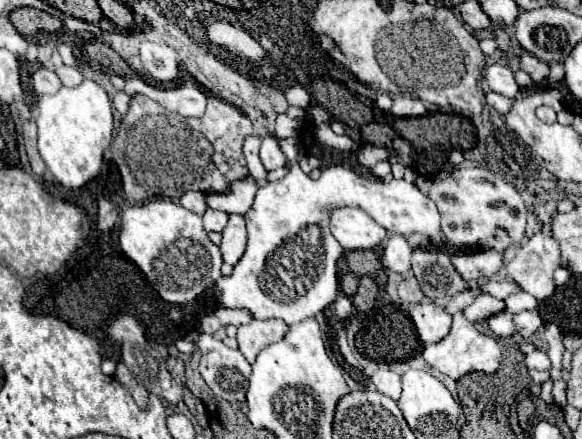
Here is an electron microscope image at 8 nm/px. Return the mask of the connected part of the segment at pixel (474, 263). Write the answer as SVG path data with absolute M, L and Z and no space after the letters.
M488 248L476 254L456 254L452 256L452 264L462 274L464 280L478 280L478 278L492 278L504 264L504 254Z

